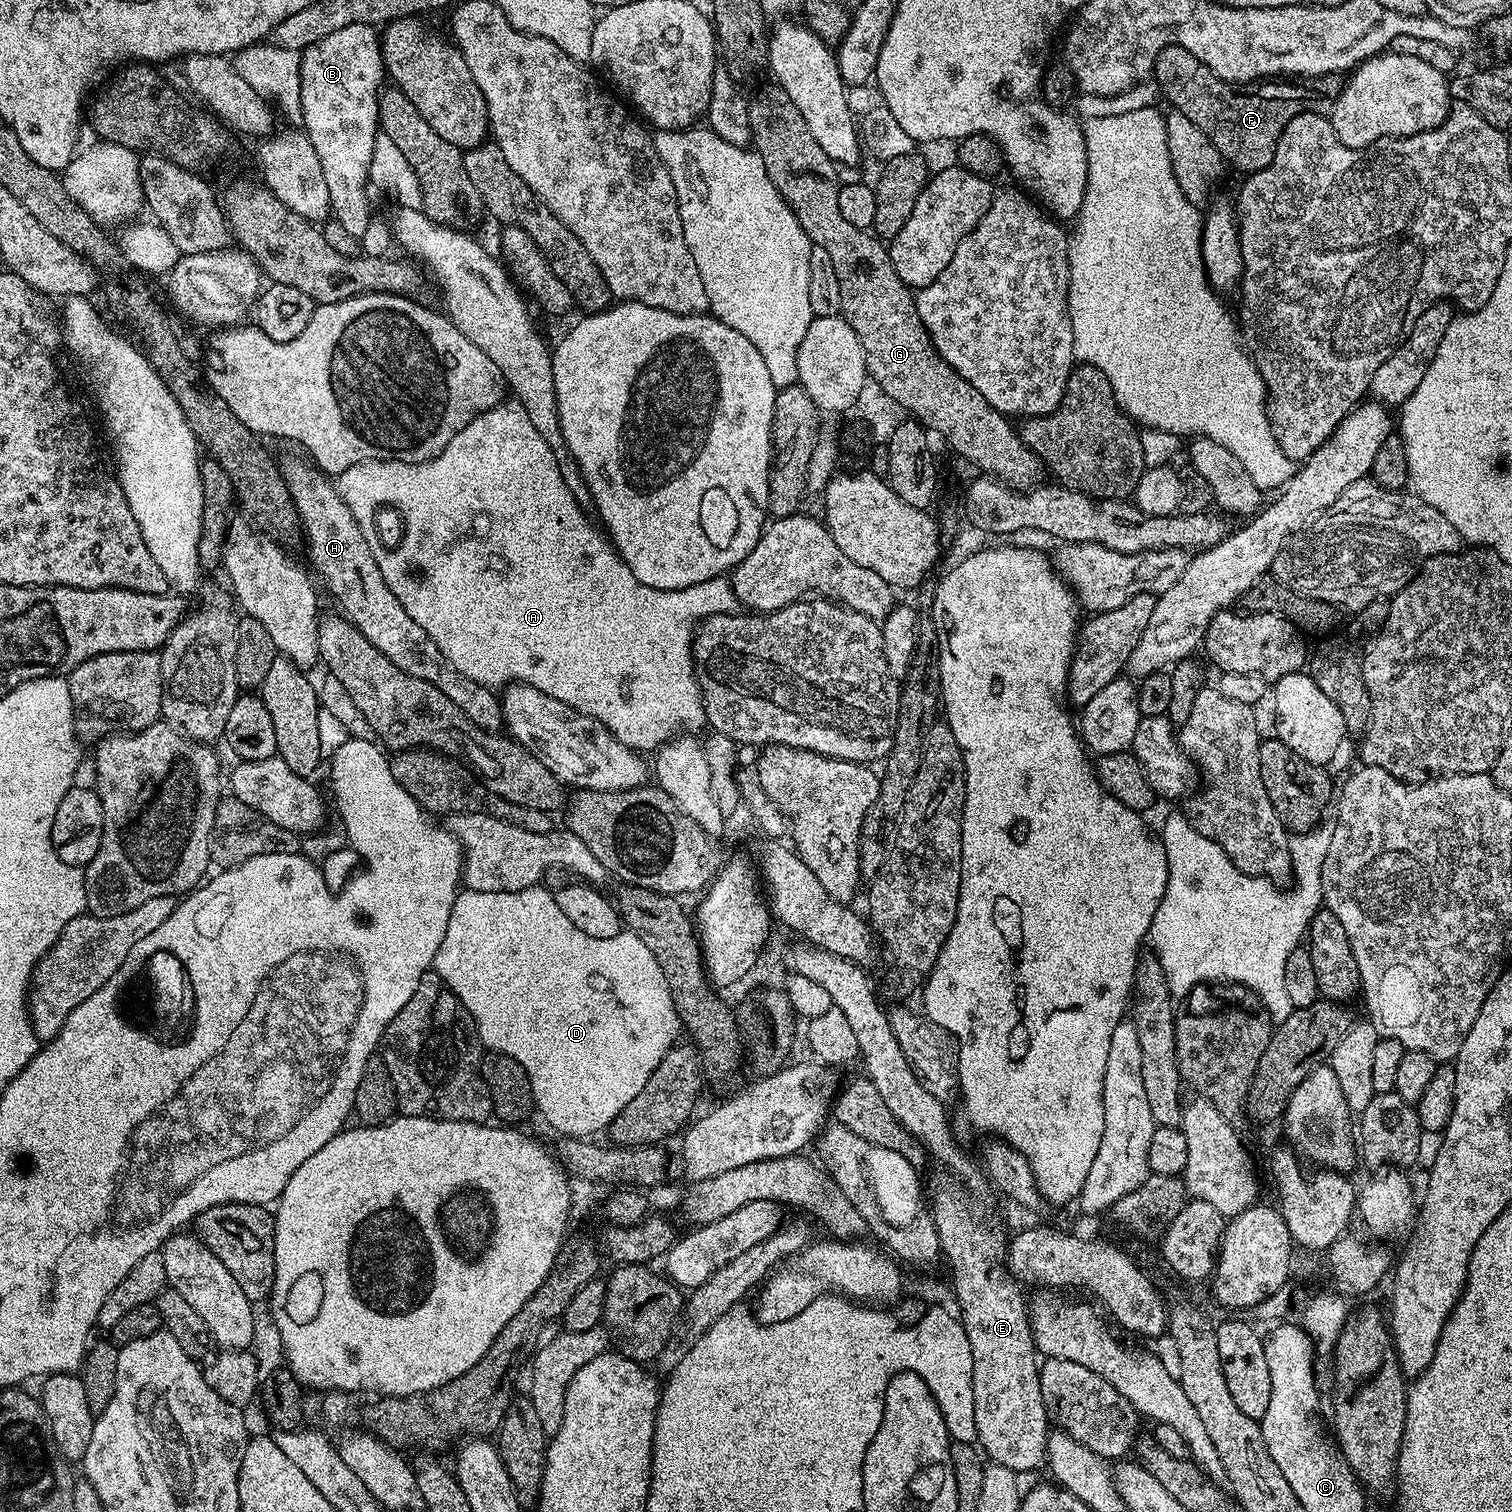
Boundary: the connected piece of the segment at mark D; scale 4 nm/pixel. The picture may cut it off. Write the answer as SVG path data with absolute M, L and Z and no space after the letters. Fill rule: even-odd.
M544 886L522 888L517 892L457 891L456 901L452 904L446 922L446 932L436 951L434 970L472 1016L481 1045L485 1049L493 1048L496 1051L485 1051L481 1055L480 1073L492 1099L494 1116L500 1119L497 1121L508 1126L523 1125L523 1120L532 1112L533 1100L537 1110L544 1115L545 1122L560 1136L588 1138L593 1135L591 1132L603 1133L628 1100L642 1090L653 1069L663 1062L664 1055L682 1036L680 1014L672 1001L672 987L668 985L662 966L654 958L650 946L646 946L646 942L642 942L642 938L635 936L630 930L615 932L608 938L594 938L578 930L578 926L574 926L574 922L570 922L570 918L566 918L566 914L558 910L555 895Z

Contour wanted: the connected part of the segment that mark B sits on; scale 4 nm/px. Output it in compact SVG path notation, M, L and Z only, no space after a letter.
M355 23L319 39L300 54L300 126L318 156L331 215L353 238L368 228L365 188L379 129L379 94L386 80L379 37L373 25Z

